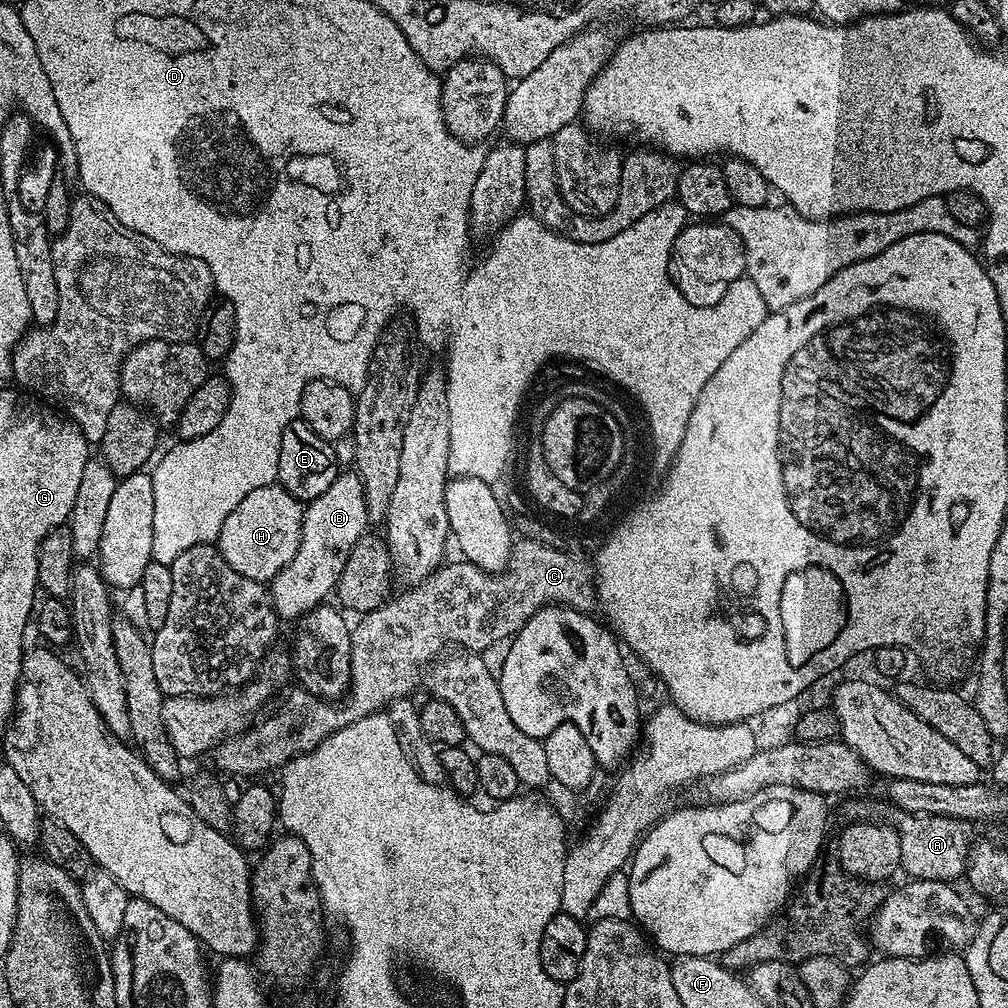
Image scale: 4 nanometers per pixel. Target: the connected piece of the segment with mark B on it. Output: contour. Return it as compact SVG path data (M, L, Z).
M341 471L330 490L307 501L298 550L294 558L290 558L288 565L270 581L270 595L277 617L284 619L285 616L286 619L295 621L333 595L342 574L342 566L346 566L350 550L354 550L360 537L365 535L364 526L368 526L369 522L362 482L355 471Z

